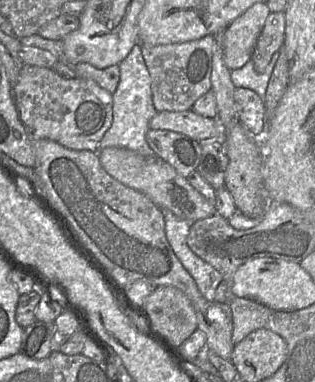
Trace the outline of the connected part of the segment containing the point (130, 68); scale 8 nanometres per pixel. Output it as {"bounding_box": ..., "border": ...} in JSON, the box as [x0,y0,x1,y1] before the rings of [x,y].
{"bounding_box":[99,44,157,156],"border":[[[136,44],[127,57],[119,64],[120,80],[113,93],[113,123],[100,141],[99,151],[107,147],[122,147],[136,151],[145,156],[152,156],[146,135],[149,123],[157,113],[153,100],[151,77],[145,64],[140,44]]]}

